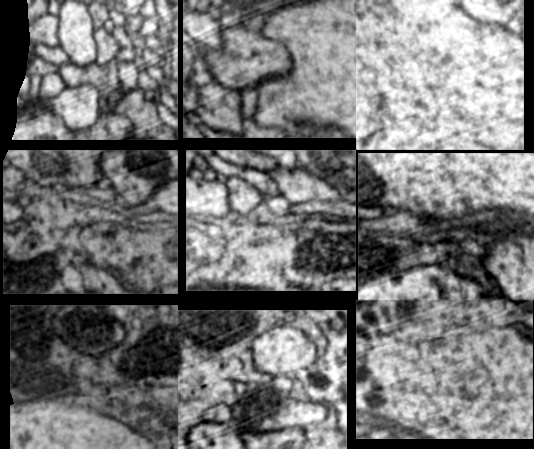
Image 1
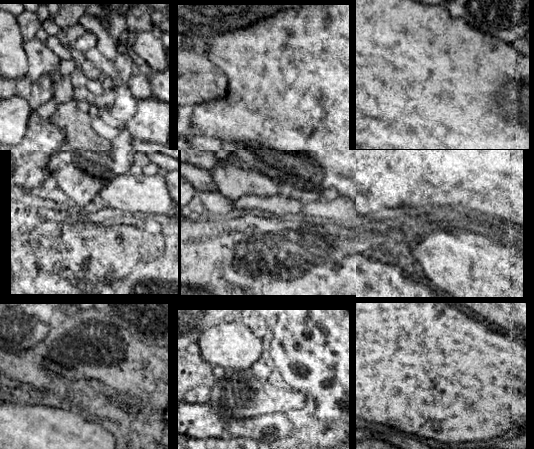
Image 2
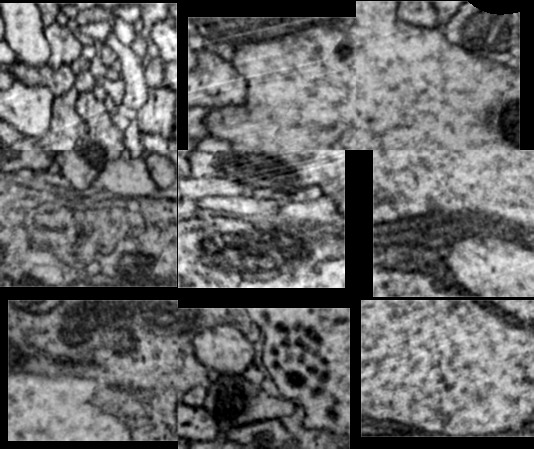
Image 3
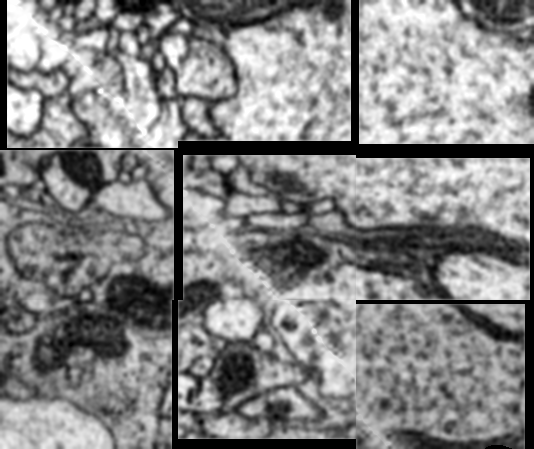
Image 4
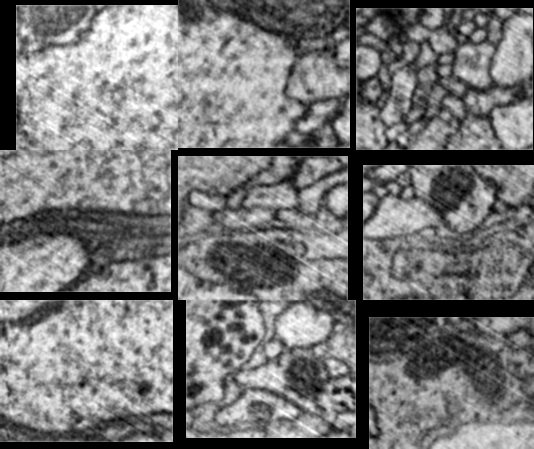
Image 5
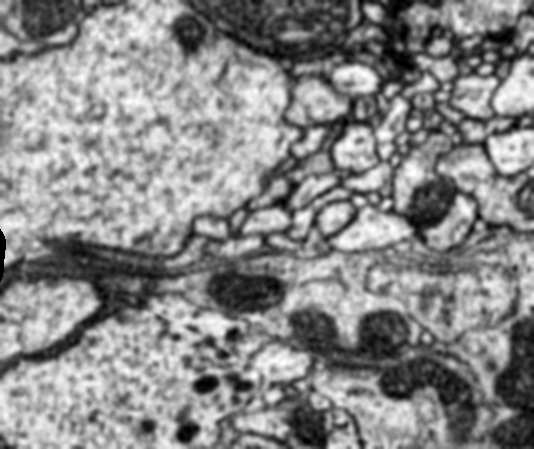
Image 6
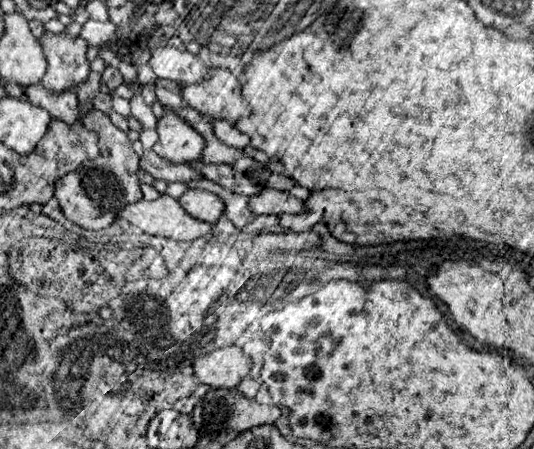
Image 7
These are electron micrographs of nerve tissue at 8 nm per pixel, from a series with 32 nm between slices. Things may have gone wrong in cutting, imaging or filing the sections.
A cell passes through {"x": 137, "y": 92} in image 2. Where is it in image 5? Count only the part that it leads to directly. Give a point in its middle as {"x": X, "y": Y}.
{"x": 371, "y": 90}

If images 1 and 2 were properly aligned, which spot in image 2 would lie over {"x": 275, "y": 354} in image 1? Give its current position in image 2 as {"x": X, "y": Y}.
{"x": 223, "y": 347}

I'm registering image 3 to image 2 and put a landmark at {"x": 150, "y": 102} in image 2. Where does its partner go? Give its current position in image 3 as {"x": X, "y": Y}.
{"x": 158, "y": 90}

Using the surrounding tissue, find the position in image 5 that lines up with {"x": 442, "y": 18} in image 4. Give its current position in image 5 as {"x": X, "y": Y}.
{"x": 112, "y": 28}

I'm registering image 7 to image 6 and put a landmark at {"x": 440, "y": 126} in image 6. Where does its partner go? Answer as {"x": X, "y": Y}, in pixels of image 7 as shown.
{"x": 93, "y": 102}

